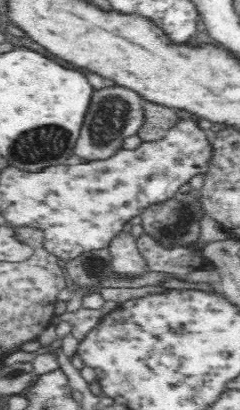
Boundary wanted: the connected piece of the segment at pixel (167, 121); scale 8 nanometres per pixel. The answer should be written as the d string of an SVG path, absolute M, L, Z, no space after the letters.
M143 99L142 108L144 108L144 123L137 134L144 142L162 139L178 119L174 108L158 105L146 99Z

